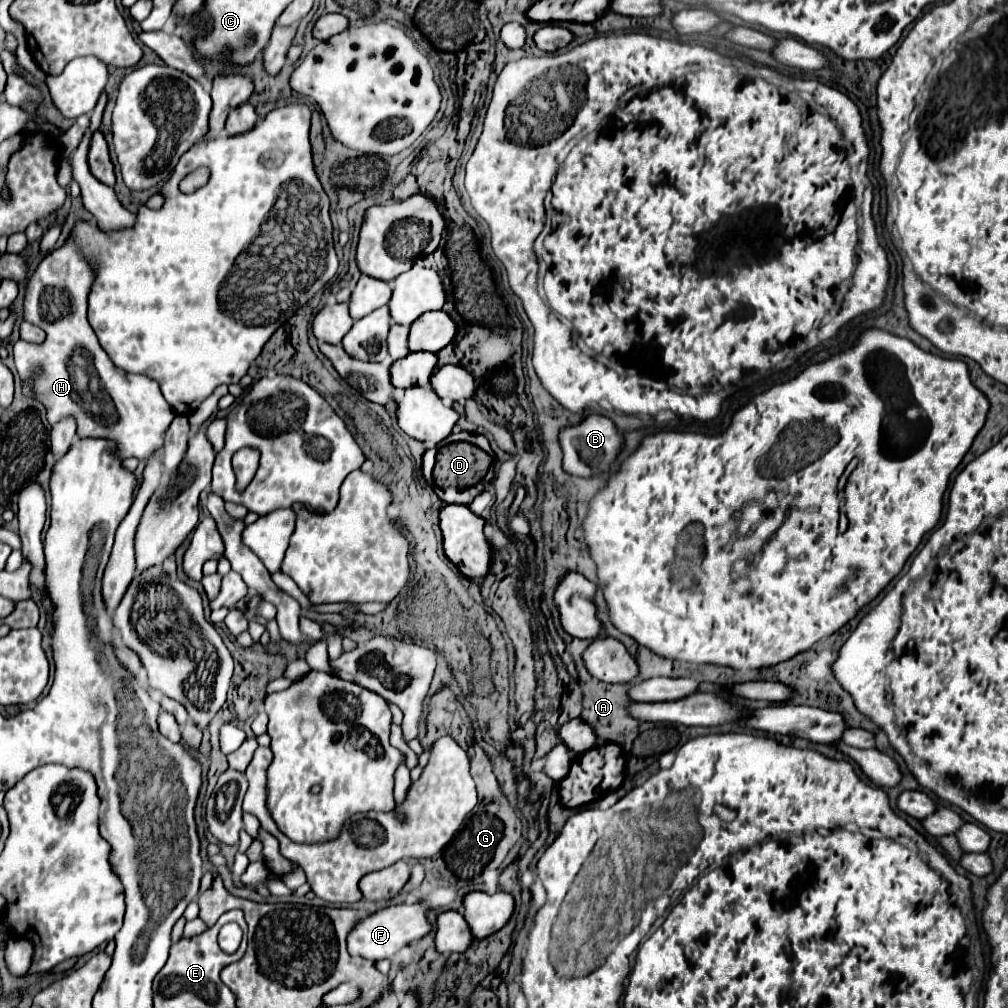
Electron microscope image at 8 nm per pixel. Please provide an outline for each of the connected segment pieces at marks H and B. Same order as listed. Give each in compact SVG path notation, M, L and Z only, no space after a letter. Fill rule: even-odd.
M64 244L62 248L50 252L42 258L38 268L30 274L26 282L26 296L24 296L24 310L22 318L26 322L32 322L40 326L46 332L46 340L42 344L32 344L18 340L14 344L14 360L16 370L20 374L22 382L32 382L32 394L38 402L44 404L48 412L48 422L54 424L64 416L74 416L78 422L78 436L80 438L110 438L116 440L118 452L122 458L138 458L144 460L152 456L152 452L160 450L164 446L164 432L170 426L174 418L174 410L164 400L160 386L156 380L148 376L136 376L128 374L112 364L108 354L98 344L98 338L94 330L90 328L86 320L86 308L88 308L88 292L94 280L94 272L90 264L80 256L76 250L76 244Z
M590 414L580 424L562 428L558 438L560 438L562 454L564 454L564 460L562 460L564 470L574 476L592 476L592 474L608 472L610 462L616 458L620 444L622 444L622 438L616 426L612 424L612 420L600 414ZM590 460L592 460L592 466L590 466Z

